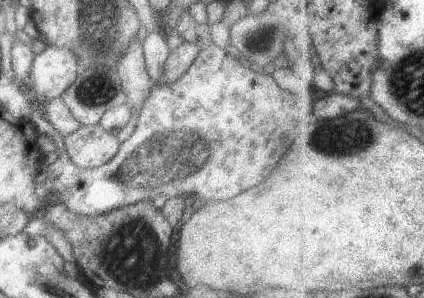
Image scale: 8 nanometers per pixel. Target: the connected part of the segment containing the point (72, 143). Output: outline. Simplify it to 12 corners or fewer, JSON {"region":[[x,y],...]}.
{"region":[[99,125],[63,138],[71,162],[94,169],[109,162],[119,141]]}

